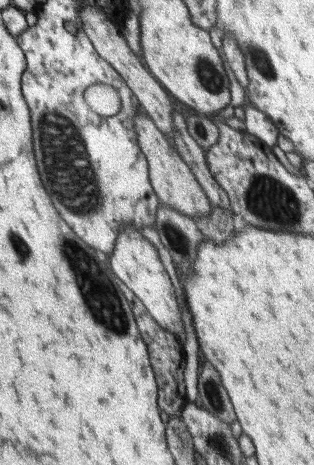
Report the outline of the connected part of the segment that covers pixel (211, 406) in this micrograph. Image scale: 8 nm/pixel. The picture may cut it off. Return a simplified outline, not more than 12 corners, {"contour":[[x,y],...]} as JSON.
{"contour":[[204,364],[197,380],[202,408],[222,422],[236,414],[218,370]]}

